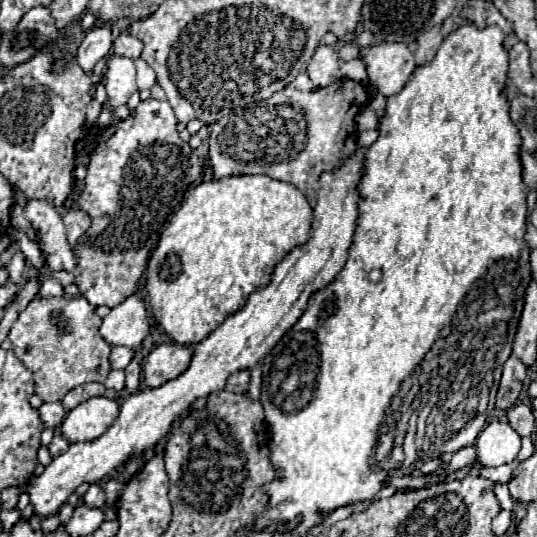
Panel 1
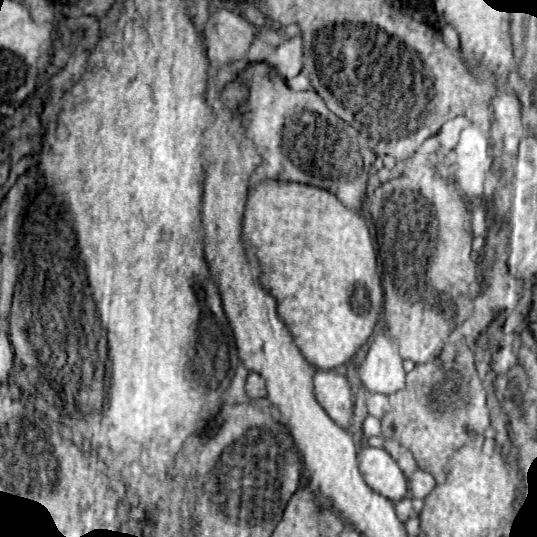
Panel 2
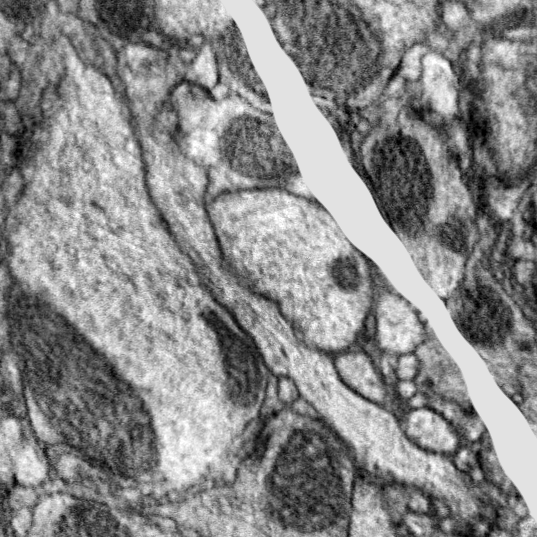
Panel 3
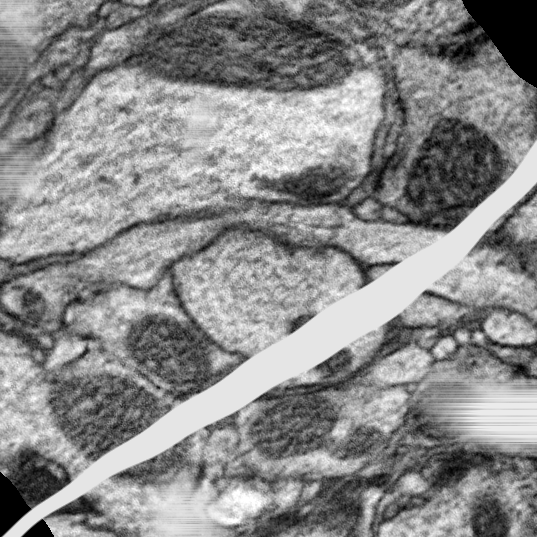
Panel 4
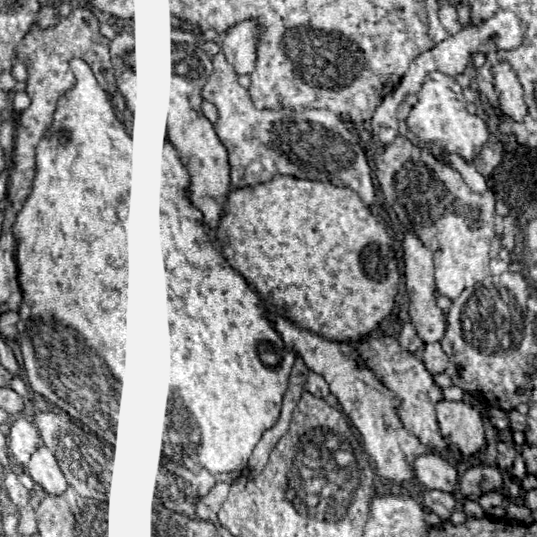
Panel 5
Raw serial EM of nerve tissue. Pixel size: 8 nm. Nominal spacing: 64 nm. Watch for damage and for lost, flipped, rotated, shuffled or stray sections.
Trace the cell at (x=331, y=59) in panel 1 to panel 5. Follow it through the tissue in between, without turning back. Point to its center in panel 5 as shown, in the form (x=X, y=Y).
(x=239, y=44)

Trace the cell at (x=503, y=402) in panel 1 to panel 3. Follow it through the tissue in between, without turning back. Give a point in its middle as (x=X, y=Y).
(x=8, y=366)

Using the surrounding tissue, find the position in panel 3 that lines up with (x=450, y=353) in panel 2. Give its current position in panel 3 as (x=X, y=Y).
(x=472, y=282)

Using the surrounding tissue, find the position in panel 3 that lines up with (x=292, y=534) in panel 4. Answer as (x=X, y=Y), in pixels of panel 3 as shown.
(x=492, y=113)

